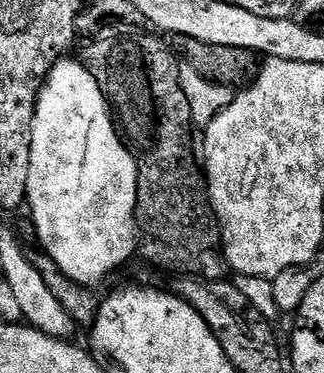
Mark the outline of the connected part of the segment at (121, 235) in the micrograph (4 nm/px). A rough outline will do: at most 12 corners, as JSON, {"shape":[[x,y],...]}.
{"shape":[[63,58],[32,122],[41,251],[95,286],[136,256],[138,167]]}

